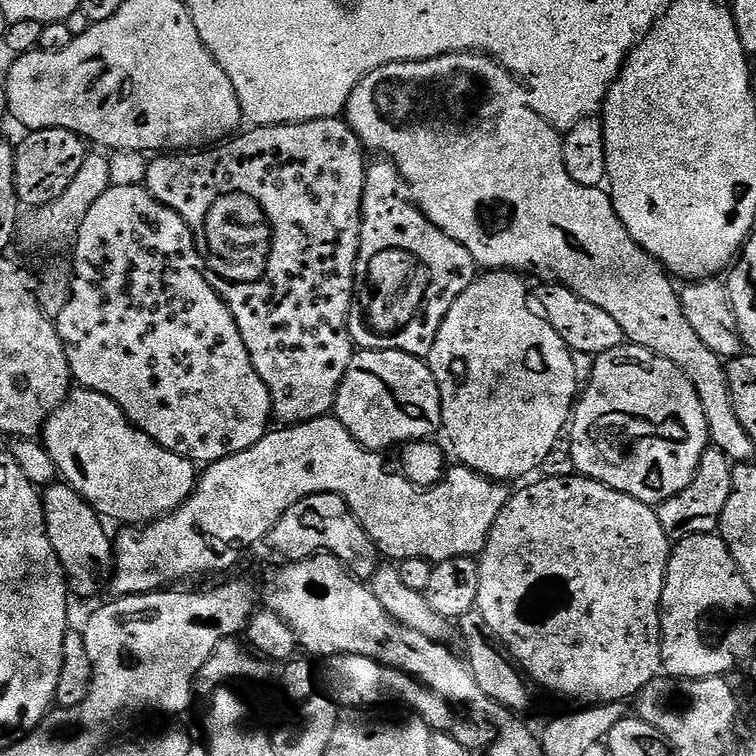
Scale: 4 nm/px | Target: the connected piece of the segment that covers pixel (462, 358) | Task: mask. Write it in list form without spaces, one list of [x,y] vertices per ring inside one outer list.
[[[488,270],[477,275],[468,289],[463,292],[450,306],[450,314],[442,322],[438,330],[438,338],[432,347],[430,367],[436,375],[436,381],[440,384],[440,396],[444,400],[444,424],[452,431],[452,440],[456,443],[456,452],[460,455],[459,463],[469,468],[475,468],[484,476],[503,478],[513,482],[519,476],[528,476],[552,451],[560,440],[560,435],[565,435],[570,424],[570,417],[574,412],[574,405],[578,400],[578,388],[576,392],[576,360],[568,341],[560,333],[543,311],[535,312],[532,309],[532,300],[528,297],[528,284],[523,280],[523,275],[512,270]]]

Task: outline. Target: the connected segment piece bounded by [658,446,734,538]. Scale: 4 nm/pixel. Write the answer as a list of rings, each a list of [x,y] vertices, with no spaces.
[[[709,446],[702,454],[698,470],[686,486],[678,494],[674,494],[659,505],[660,521],[669,537],[706,536],[715,533],[720,526],[720,519],[726,510],[726,502],[730,502],[732,493],[732,470],[734,464],[728,455],[718,447]]]

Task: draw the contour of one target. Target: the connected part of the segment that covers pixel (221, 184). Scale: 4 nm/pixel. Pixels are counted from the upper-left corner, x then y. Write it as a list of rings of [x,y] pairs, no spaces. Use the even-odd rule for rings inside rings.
[[[337,118],[335,120],[315,120],[309,124],[283,124],[282,126],[274,126],[273,128],[256,128],[252,130],[249,136],[244,136],[241,140],[233,139],[231,142],[225,143],[223,146],[217,147],[215,150],[200,150],[195,154],[164,154],[156,160],[147,165],[146,168],[146,191],[152,195],[159,204],[165,204],[167,208],[179,214],[184,219],[186,226],[192,231],[192,236],[196,240],[196,249],[199,250],[200,255],[204,257],[204,262],[207,271],[211,273],[213,277],[221,285],[228,284],[228,289],[223,289],[222,295],[225,300],[228,301],[232,313],[236,315],[236,321],[238,322],[244,340],[248,343],[248,349],[252,351],[252,360],[256,364],[256,367],[260,370],[260,375],[264,377],[268,382],[268,389],[272,395],[272,415],[279,421],[281,425],[291,426],[293,424],[305,424],[308,420],[316,420],[319,416],[329,415],[336,407],[336,395],[338,390],[342,386],[342,378],[346,374],[346,370],[350,366],[352,357],[354,355],[354,347],[352,348],[352,332],[348,329],[348,323],[352,320],[352,303],[358,300],[358,277],[356,274],[356,263],[360,261],[360,243],[361,232],[363,230],[363,218],[362,218],[362,204],[364,202],[364,187],[366,186],[366,178],[368,177],[368,169],[370,167],[369,161],[364,161],[366,157],[366,149],[363,144],[360,143],[360,139],[352,133],[352,129],[348,127],[347,123],[343,119]]]

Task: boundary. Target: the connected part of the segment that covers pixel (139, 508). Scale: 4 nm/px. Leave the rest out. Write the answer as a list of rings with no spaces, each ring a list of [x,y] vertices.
[[[80,386],[68,393],[44,423],[42,443],[73,490],[101,517],[121,520],[124,526],[142,526],[175,512],[198,481],[197,465],[189,457],[163,448],[129,420],[116,400],[92,388]]]

